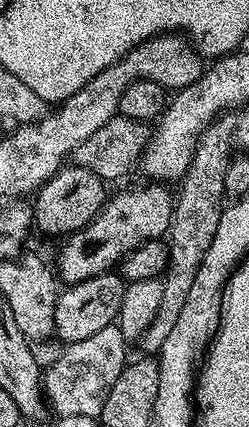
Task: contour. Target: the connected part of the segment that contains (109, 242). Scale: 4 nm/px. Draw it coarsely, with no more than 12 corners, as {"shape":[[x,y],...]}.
{"shape":[[157,181],[110,198],[68,236],[62,284],[112,272],[162,238],[174,196]]}

